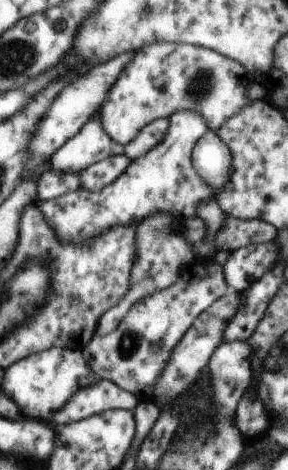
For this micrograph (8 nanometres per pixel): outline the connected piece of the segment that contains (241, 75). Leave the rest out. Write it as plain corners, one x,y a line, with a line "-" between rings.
177,42
147,44
135,52
131,63
127,63
127,67
123,67
119,79
107,93
107,101
103,103
103,107
98,113
99,121
105,129
105,133
121,145
127,145
132,139
135,139
137,133
148,123
159,118
170,118
177,111
199,113
203,117
205,125
212,132
216,132
223,127
223,123
227,123
227,119
231,119
233,115
243,111
243,107
251,105
251,97
247,95
248,75
246,67
243,67
238,61
227,55
219,55
207,47

